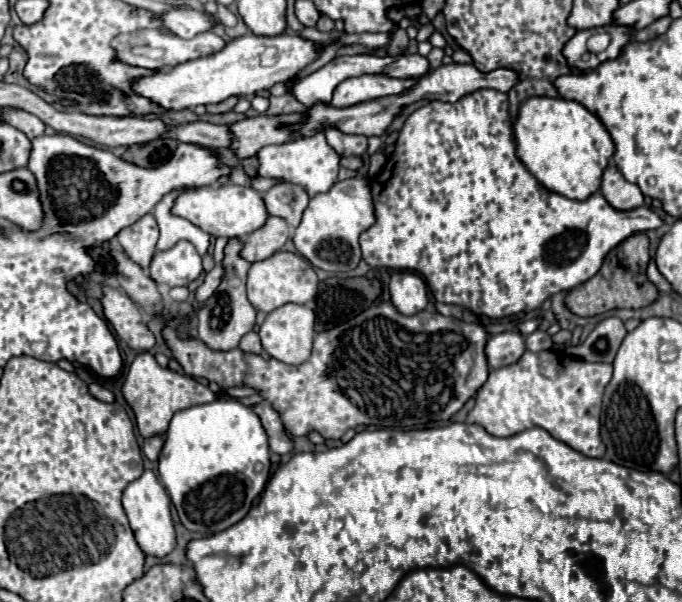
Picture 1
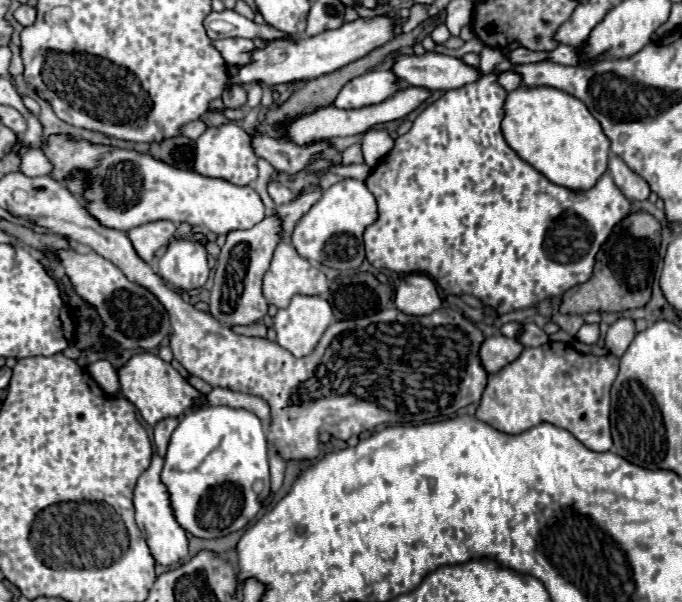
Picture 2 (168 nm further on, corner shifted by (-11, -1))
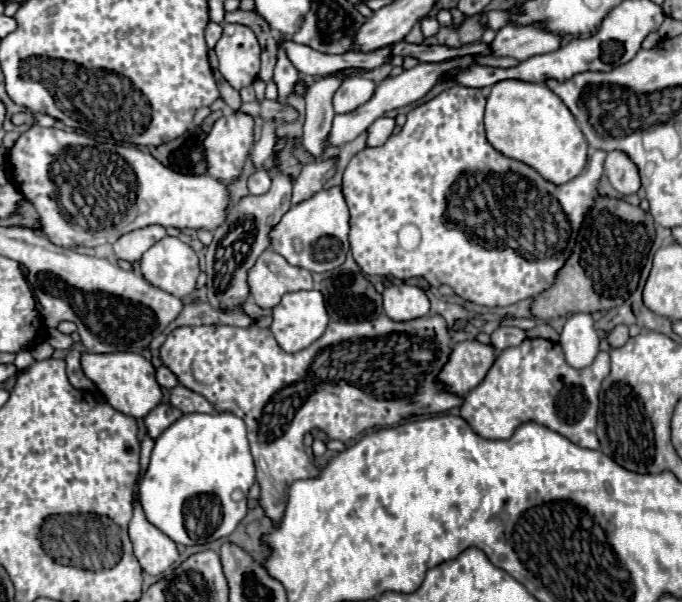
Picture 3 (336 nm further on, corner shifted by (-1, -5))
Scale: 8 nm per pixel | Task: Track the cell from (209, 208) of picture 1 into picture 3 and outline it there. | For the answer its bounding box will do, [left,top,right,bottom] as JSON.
[8,125,228,247]

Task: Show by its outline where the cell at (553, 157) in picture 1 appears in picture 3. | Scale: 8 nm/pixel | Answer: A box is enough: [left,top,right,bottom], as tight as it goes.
[486,79,588,183]

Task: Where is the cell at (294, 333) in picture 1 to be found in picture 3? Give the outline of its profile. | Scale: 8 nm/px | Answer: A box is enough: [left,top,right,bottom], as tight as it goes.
[272,289,328,353]

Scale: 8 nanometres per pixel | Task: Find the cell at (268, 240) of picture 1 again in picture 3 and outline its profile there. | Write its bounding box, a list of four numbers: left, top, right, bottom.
[292,157,338,205]

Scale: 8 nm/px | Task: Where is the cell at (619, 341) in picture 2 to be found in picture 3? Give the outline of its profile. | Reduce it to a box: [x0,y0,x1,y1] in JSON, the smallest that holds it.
[608,325,628,347]

